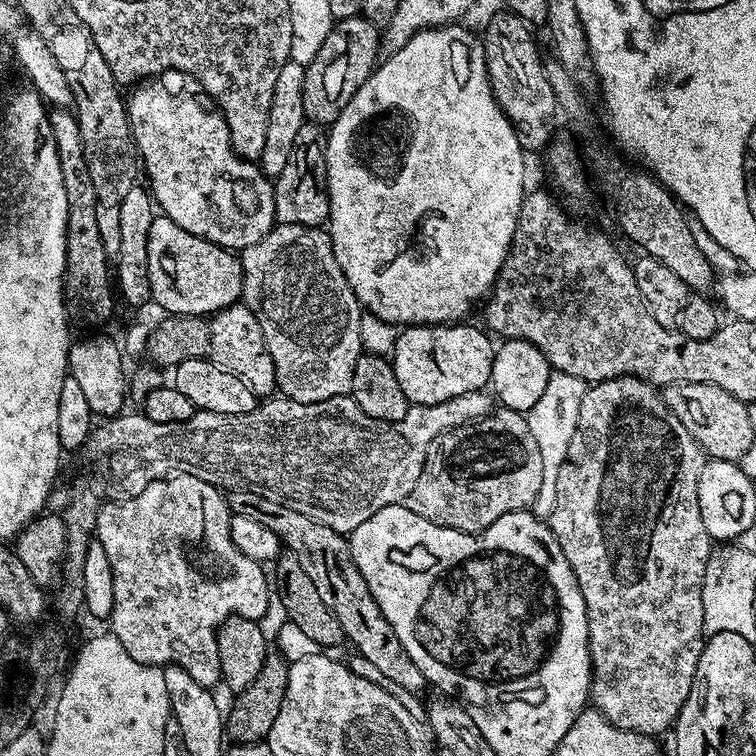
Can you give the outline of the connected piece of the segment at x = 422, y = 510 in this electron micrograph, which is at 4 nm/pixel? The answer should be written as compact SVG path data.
M497 407L481 420L471 420L457 428L443 432L430 446L422 474L410 490L406 506L414 510L426 522L434 522L443 528L453 528L459 532L480 532L486 526L498 522L502 514L523 512L531 509L542 490L542 454L538 454L538 442L530 434L527 419L509 408Z

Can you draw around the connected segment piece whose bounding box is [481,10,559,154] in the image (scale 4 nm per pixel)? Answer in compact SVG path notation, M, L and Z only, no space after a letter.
M500 10L488 22L481 40L486 58L488 81L500 108L508 116L508 121L516 128L518 142L525 153L543 153L553 143L552 128L548 123L552 116L559 115L554 102L554 90L546 81L543 55L532 36L533 29L512 12Z

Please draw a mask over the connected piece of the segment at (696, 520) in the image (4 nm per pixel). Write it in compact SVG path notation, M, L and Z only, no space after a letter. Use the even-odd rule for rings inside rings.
M619 376L613 380L604 380L601 384L585 387L582 406L578 406L578 426L574 430L574 438L570 438L570 450L566 450L562 466L558 466L554 510L547 517L546 523L558 538L558 546L562 546L562 554L566 554L566 562L570 562L574 570L574 578L578 578L578 586L586 602L588 645L592 659L591 703L595 711L604 715L615 728L627 732L637 732L656 738L659 737L659 732L664 732L667 728L669 731L675 725L678 714L690 694L698 658L704 648L706 633L702 610L702 586L708 560L714 551L712 535L706 530L706 522L702 522L702 510L698 506L698 482L705 463L706 457L698 442L690 434L690 430L686 430L686 426L682 426L682 422L674 418L674 414L666 406L663 395L653 385L647 384L637 376Z

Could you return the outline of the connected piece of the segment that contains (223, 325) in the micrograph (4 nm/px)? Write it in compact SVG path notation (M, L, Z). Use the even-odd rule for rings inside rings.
M243 302L223 308L208 320L208 350L211 359L241 380L242 386L258 398L268 398L277 391L276 371L270 354L264 350L258 318Z

